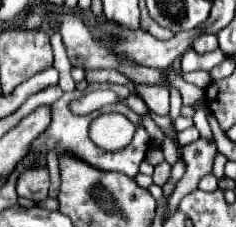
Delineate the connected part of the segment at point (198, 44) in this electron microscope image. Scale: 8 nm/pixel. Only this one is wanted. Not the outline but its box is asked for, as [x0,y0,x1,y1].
[192,35,218,53]

